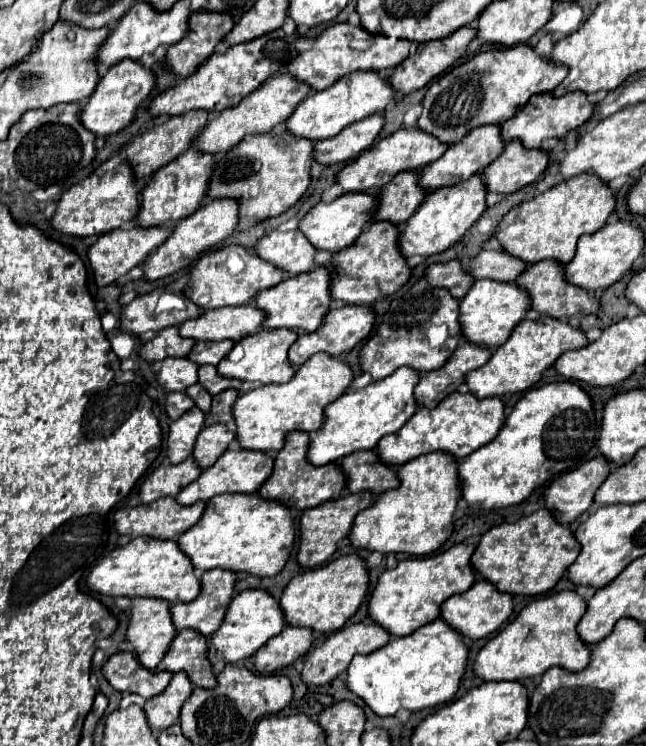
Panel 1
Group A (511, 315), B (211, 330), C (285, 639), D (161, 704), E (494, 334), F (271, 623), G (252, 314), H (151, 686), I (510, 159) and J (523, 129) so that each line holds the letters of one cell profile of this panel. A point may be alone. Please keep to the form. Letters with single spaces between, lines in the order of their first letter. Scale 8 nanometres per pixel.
A E
B G
C
D
F
H
I
J

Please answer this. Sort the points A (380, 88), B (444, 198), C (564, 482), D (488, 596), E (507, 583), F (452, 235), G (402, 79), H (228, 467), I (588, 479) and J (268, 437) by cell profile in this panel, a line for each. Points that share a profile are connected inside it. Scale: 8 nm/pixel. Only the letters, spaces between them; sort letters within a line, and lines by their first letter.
A
B F
C I
D
E
G
H
J

